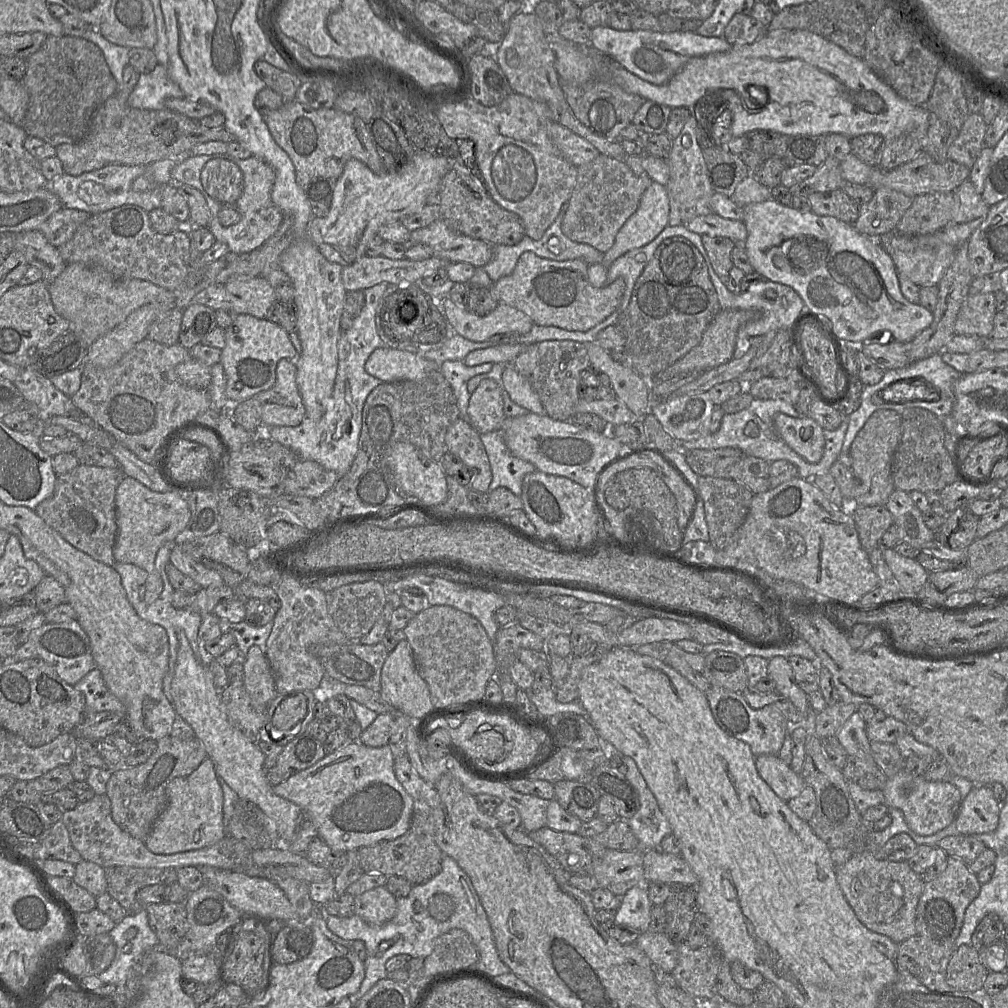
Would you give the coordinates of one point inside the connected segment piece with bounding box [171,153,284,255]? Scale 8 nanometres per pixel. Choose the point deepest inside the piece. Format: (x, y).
(244, 185)

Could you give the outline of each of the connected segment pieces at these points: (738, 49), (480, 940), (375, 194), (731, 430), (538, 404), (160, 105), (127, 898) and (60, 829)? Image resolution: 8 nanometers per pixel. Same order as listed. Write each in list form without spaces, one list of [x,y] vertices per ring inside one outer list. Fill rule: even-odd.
[[[779,29],[774,31],[767,31],[764,37],[755,41],[754,43],[733,44],[729,51],[711,53],[705,56],[692,58],[667,83],[661,85],[655,85],[645,81],[613,61],[612,82],[619,85],[626,92],[637,94],[646,100],[651,100],[658,104],[664,104],[670,108],[687,107],[691,110],[692,113],[693,110],[696,110],[694,109],[695,105],[700,106],[701,108],[696,110],[696,114],[700,114],[702,108],[712,107],[713,114],[715,115],[716,112],[724,108],[724,106],[720,106],[720,103],[726,102],[726,106],[732,113],[731,126],[722,137],[716,137],[715,140],[714,135],[712,134],[714,144],[721,147],[725,147],[732,138],[745,136],[747,133],[752,131],[773,131],[784,134],[786,136],[826,136],[831,133],[839,133],[850,139],[859,135],[871,133],[881,135],[884,139],[894,139],[902,135],[904,132],[914,128],[914,116],[917,109],[916,105],[899,96],[888,84],[881,80],[868,66],[863,58],[857,58],[849,54],[843,48],[839,47],[833,42],[808,30]]]
[[[443,855],[441,867],[441,871],[431,880],[413,886],[406,897],[397,898],[395,916],[383,925],[370,925],[355,914],[345,918],[326,916],[327,927],[333,934],[346,941],[361,940],[367,950],[365,977],[359,990],[352,996],[353,1007],[379,980],[388,976],[385,964],[391,957],[406,954],[412,958],[425,959],[431,954],[436,938],[455,928],[465,930],[478,949],[479,959],[475,965],[469,965],[469,968],[484,971],[494,978],[511,972],[498,954],[486,911],[471,879],[449,855]],[[382,941],[389,941],[391,945],[379,953],[378,947]]]
[[[415,150],[413,157],[411,160],[400,170],[397,172],[386,172],[385,174],[376,174],[371,171],[364,163],[356,159],[350,159],[346,162],[343,172],[340,177],[336,180],[335,188],[333,192],[333,198],[331,202],[331,207],[329,213],[325,217],[313,217],[310,222],[308,223],[305,229],[305,236],[307,239],[311,240],[313,244],[318,248],[320,253],[332,263],[337,263],[341,266],[348,266],[353,264],[355,261],[360,259],[365,255],[368,243],[378,235],[379,229],[388,223],[400,221],[400,218],[404,218],[405,216],[412,215],[415,213],[420,212],[426,204],[435,204],[432,203],[433,197],[437,194],[438,198],[438,188],[441,183],[442,178],[455,167],[457,163],[456,159],[451,157],[440,157],[440,156],[433,156],[432,154],[426,152],[425,150]]]
[[[754,399],[751,404],[734,414],[725,414],[722,418],[720,428],[706,436],[689,441],[680,441],[681,450],[686,451],[692,449],[718,449],[725,447],[732,447],[741,450],[745,456],[752,456],[762,459],[768,463],[777,460],[786,460],[796,466],[798,475],[805,480],[811,480],[818,474],[828,473],[831,466],[838,460],[845,433],[848,428],[848,416],[844,418],[840,426],[836,430],[824,430],[823,435],[825,438],[824,453],[818,463],[809,463],[793,451],[779,436],[774,425],[774,416],[777,413],[784,413],[791,417],[803,418],[807,415],[798,412],[790,403],[783,399]]]
[[[510,364],[504,367],[502,386],[517,405],[538,415],[546,414],[539,395],[532,388],[528,379]]]
[[[158,63],[150,73],[139,75],[126,103],[136,109],[163,110],[167,99],[184,97],[180,87],[169,78],[167,68]]]
[[[112,866],[104,868],[107,893],[123,908],[126,915],[135,915],[144,907],[137,901],[137,893],[146,886],[171,884],[177,881],[175,868],[137,868],[129,866]]]
[[[62,820],[52,825],[42,844],[46,848],[47,859],[60,860],[73,865],[83,860],[79,852],[73,847],[68,830]]]

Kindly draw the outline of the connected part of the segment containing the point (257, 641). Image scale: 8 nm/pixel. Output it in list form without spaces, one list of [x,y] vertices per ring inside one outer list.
[[[220,619],[221,633],[230,633],[236,640],[236,645],[246,657],[252,646],[258,646],[266,654],[266,642],[273,628],[273,621],[261,627],[254,627],[245,621],[233,623],[227,619]]]

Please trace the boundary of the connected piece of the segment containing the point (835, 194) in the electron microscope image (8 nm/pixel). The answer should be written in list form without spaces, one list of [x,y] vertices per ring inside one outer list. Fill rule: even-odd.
[[[843,190],[815,192],[808,196],[811,211],[819,216],[832,216],[854,225],[859,216],[859,205]]]

